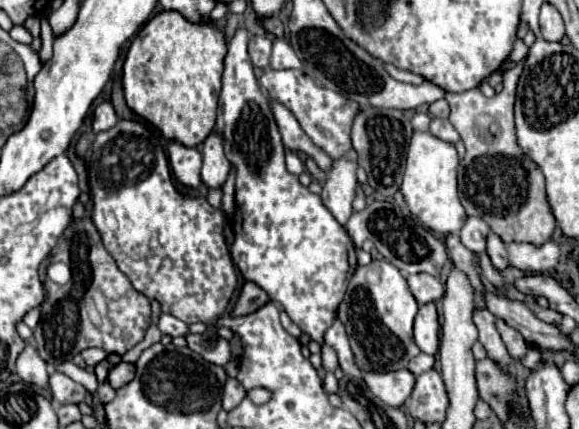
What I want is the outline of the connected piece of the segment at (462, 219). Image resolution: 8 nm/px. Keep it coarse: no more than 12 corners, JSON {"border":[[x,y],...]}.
{"border":[[414,131],[400,191],[438,233],[468,219],[454,145]]}

